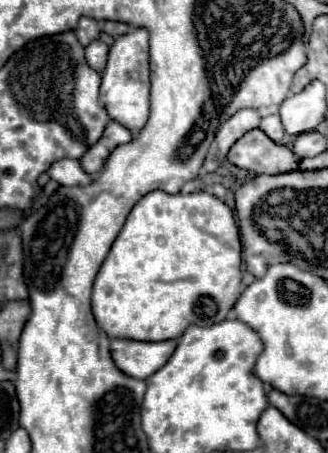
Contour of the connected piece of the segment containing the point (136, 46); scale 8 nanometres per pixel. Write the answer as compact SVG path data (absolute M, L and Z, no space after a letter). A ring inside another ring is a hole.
M130 29L126 35L118 37L108 53L106 69L102 71L100 85L100 105L108 111L110 119L120 121L130 131L140 131L148 121L150 107L150 81L148 81L148 31Z

